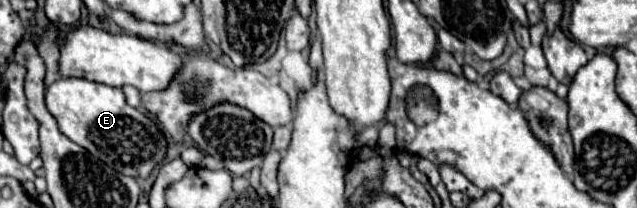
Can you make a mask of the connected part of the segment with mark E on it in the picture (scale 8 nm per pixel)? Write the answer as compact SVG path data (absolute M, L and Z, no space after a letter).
M75 77L57 79L45 91L45 105L65 137L123 175L149 177L153 167L165 157L167 143L163 133L147 115L129 107L123 91L117 87Z

